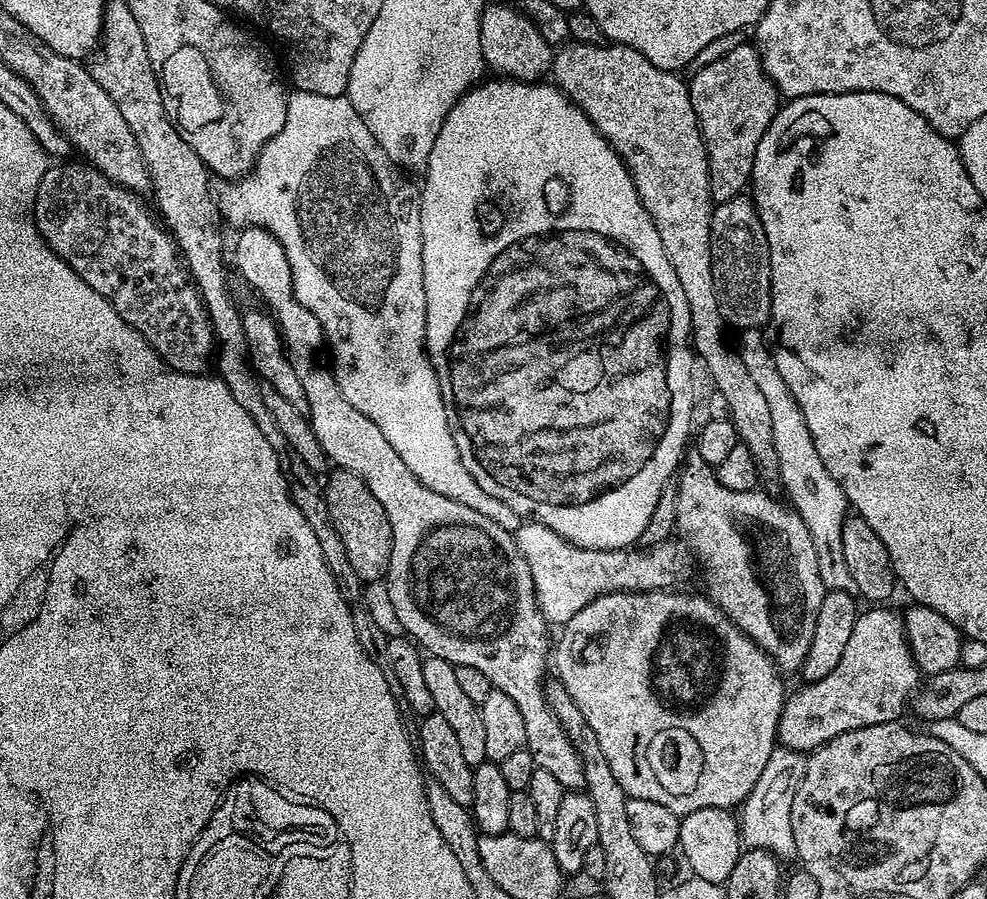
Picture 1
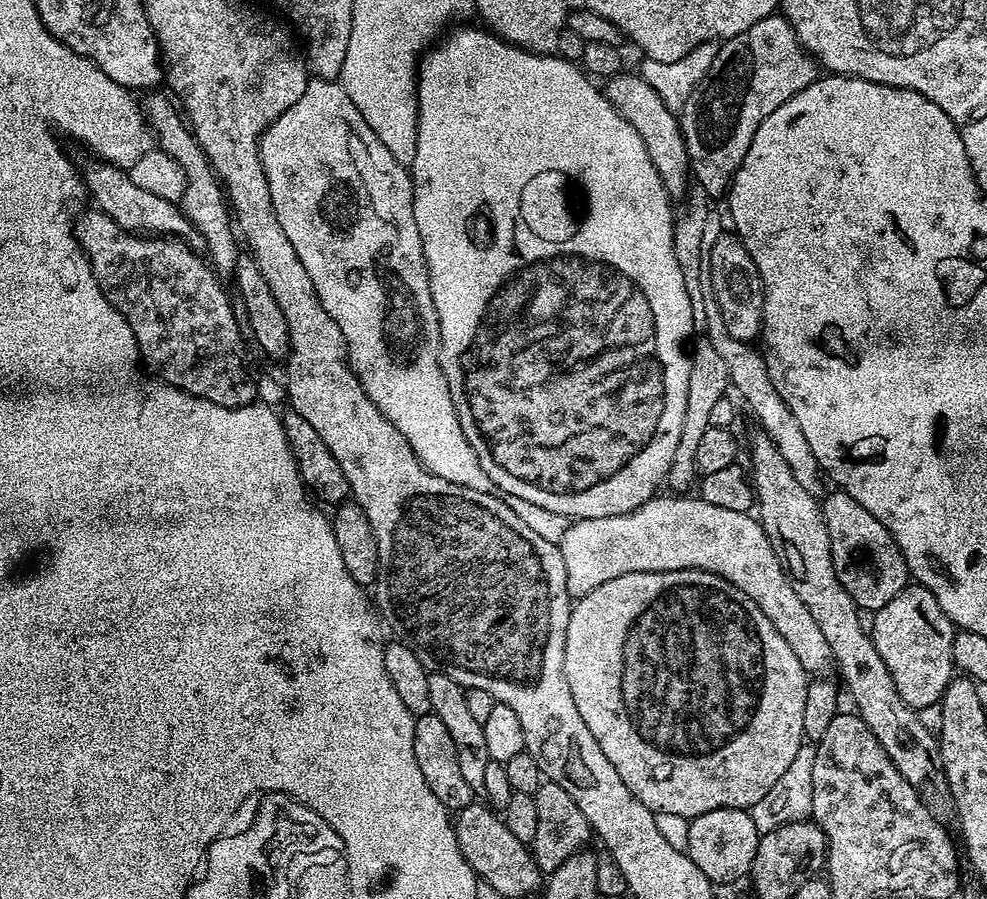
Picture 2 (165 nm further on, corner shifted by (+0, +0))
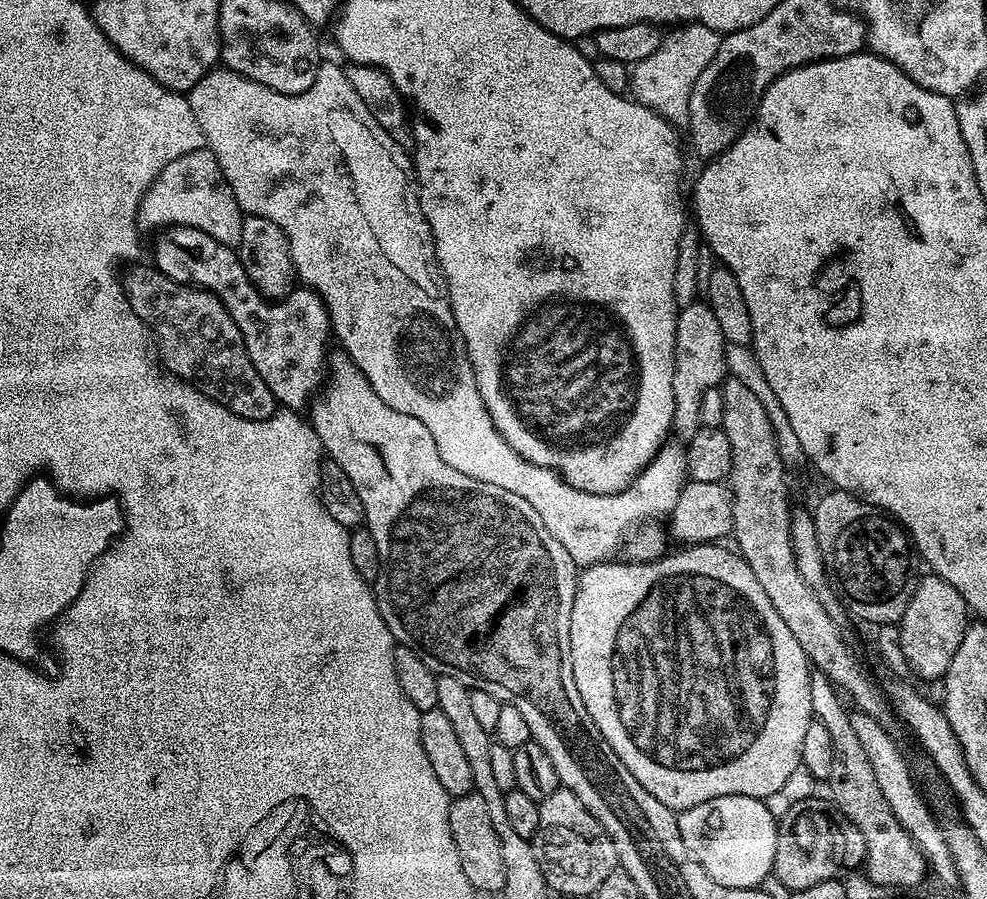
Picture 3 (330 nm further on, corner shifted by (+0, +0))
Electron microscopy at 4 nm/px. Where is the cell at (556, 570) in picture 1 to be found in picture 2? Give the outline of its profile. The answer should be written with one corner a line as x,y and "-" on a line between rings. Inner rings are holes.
657,494
646,501
641,508
626,514
614,514
606,518
590,518
569,523
566,534
558,542
562,562
566,562
566,586
568,594
579,598
590,594
590,590
598,590
602,582
610,582
610,578
622,578
622,574
635,572
669,572
670,570
706,570
710,574
718,574
718,578
726,578
746,598
754,601
754,606
770,618
774,630
790,642
790,650
794,650
798,662
802,662
804,671
809,674
822,674
826,668
833,667
830,642
822,634
818,622
814,622
810,610
806,610
806,602
798,598
794,586
789,582
784,567
780,564
778,554
774,554
774,546
770,546
770,538
765,534
763,526
755,515
726,510
722,506
710,506
710,502
693,498
688,494

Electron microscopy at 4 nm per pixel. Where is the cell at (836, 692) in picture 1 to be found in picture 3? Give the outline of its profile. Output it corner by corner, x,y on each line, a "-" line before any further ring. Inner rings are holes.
935,574
921,575
914,594
906,606
904,616
899,620
902,653
913,673
915,671
924,680
939,681
958,651
962,634
966,634
970,623
968,603
940,576

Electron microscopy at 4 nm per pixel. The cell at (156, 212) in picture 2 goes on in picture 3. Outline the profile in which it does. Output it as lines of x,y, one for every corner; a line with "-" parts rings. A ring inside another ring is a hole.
178,225
164,228
157,236
160,237
156,240
155,267
174,282
190,284
214,293
226,306
230,318
234,318
244,339
246,350
250,354
250,362
254,362
254,370
258,370
266,386
270,386
270,394
276,399
277,405
289,410
307,409
326,383
326,365
330,360
328,336
330,340
333,335
332,320
328,317
328,308
324,305
324,299
311,288
300,286
279,302
267,300
250,282
237,249
230,245
223,245
220,240
215,240
202,230

